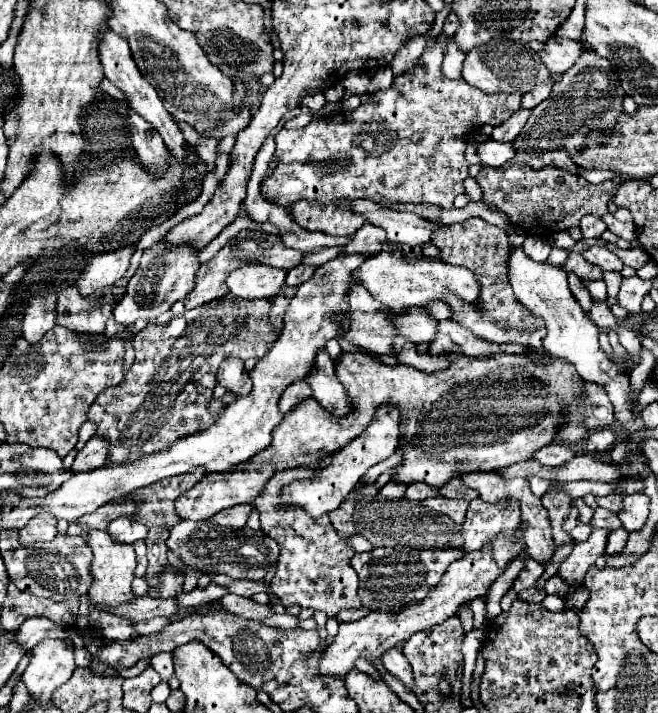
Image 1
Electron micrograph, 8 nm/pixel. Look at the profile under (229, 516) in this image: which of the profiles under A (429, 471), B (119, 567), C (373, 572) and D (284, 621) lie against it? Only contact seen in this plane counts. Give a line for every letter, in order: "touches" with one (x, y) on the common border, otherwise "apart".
A: touches (230, 507)
B: apart
C: apart
D: apart

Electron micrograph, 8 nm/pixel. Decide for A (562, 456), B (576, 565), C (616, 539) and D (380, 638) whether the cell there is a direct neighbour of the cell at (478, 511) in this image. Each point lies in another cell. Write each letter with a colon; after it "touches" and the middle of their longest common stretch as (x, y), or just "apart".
A: apart
B: apart
C: apart
D: touches (483, 546)

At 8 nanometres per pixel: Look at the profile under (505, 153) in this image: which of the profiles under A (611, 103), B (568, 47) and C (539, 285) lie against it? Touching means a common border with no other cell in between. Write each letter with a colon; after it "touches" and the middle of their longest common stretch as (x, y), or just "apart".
A: touches (514, 152)
B: apart
C: apart

